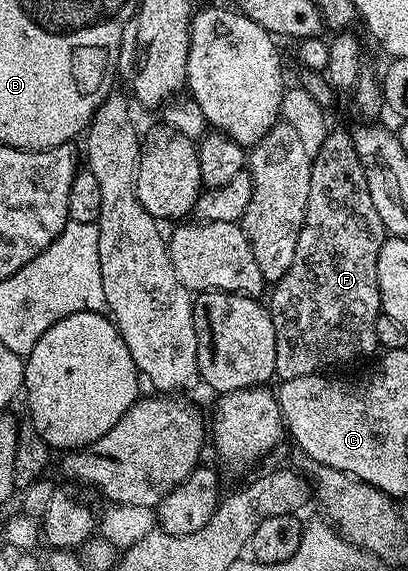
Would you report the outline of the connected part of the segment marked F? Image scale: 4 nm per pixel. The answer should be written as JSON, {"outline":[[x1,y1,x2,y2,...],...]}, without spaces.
{"outline":[[335,128,329,131,322,146,316,151,312,158,311,167,311,192,307,195,307,207,303,215,303,227,299,231,299,243,295,247,295,259,291,259,291,267,282,275,281,280,272,286,273,298,267,301,268,316,273,318,272,339,275,343,275,367,276,376,281,381,295,379,299,375,311,375,322,371,337,371,340,365,357,365,360,361,365,361,373,352,379,349,376,333,376,323,382,316,381,312,381,292,377,286,377,264,379,263,379,251,387,239,387,230,381,218,378,198,371,188,371,181,365,178,366,162,362,161,353,146,352,136,348,132]]}

